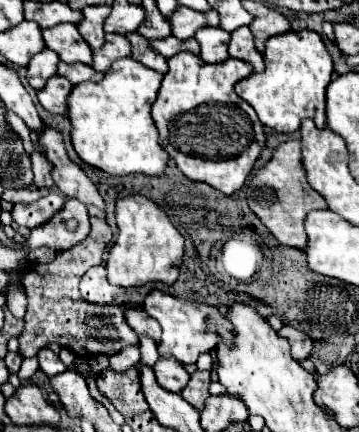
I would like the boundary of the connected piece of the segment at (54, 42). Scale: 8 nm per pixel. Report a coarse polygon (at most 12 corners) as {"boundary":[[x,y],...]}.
{"boundary":[[76,25],[42,31],[46,47],[64,63],[92,65],[92,49]]}

